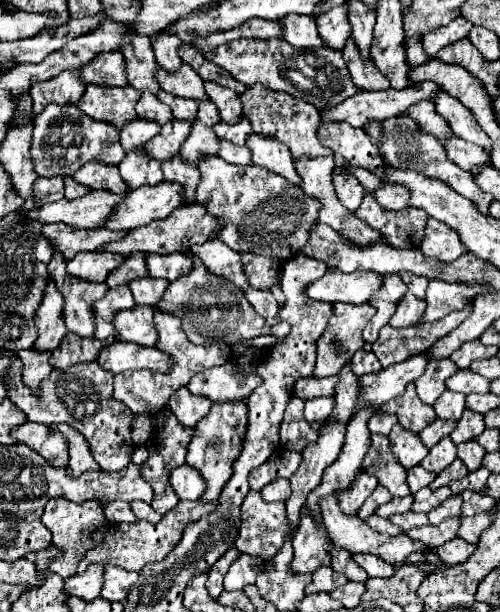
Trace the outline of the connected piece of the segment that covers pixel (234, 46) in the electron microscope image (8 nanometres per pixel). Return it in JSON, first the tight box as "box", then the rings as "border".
{"box":[204,37,362,109],"border":[[[242,37],[236,41],[224,43],[204,55],[248,87],[254,83],[260,83],[268,89],[286,91],[296,99],[304,99],[306,103],[312,103],[316,109],[334,107],[336,103],[342,103],[344,99],[362,93],[362,89],[358,89],[352,83],[352,77],[348,75],[348,67],[344,63],[342,51],[336,51],[330,47],[298,49],[286,43],[284,39],[244,39]]]}

